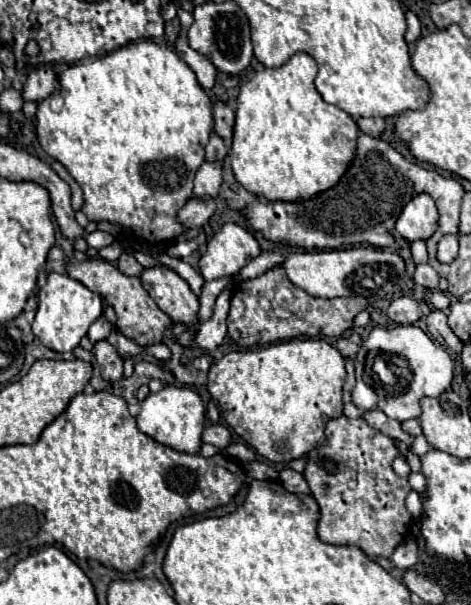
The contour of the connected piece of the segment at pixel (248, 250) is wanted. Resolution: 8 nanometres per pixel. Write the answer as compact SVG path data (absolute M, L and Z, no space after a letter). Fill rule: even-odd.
M229 222L209 242L207 252L199 260L199 270L205 282L239 274L251 256L259 256L261 248L253 234Z

